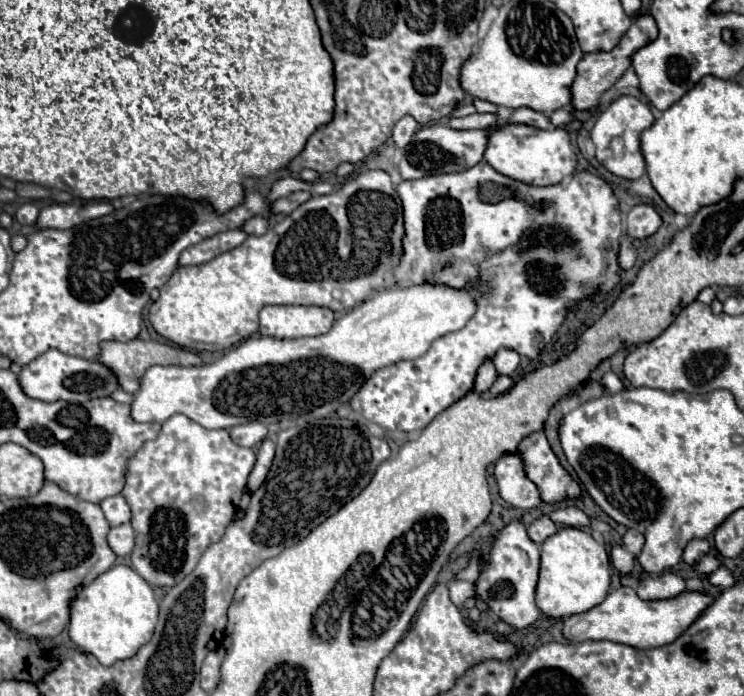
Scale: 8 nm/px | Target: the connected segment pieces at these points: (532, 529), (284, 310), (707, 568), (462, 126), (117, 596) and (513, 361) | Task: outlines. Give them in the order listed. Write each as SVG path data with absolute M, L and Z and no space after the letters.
M539 516L537 520L533 520L533 522L529 524L527 532L529 532L529 538L531 538L535 544L541 544L545 538L549 538L551 534L555 534L557 528L555 528L555 524L553 524L553 520L551 520L549 516Z
M265 306L259 320L263 336L301 338L325 334L333 326L335 314L321 306Z
M707 554L705 558L701 558L701 562L699 562L695 568L697 568L701 574L711 574L711 572L715 572L719 566L721 566L721 560L719 560L717 556Z
M471 114L471 116L465 116L465 118L451 118L449 120L449 126L455 128L455 130L483 130L483 128L489 128L493 122L497 122L497 116L495 114Z
M117 564L89 586L85 586L71 602L71 640L87 654L93 654L103 666L113 666L117 660L127 660L153 638L159 618L159 602L153 588L129 566Z
M499 350L493 364L499 374L513 374L513 370L519 366L519 354L513 354L513 350Z

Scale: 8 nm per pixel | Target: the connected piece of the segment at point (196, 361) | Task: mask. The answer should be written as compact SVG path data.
M133 338L129 342L101 342L101 352L97 356L97 360L107 366L115 376L119 386L129 392L135 394L141 374L145 374L145 370L149 366L155 364L177 364L177 366L199 366L201 358L189 350L181 350L179 346L169 346L169 344L161 344L161 342L153 342L153 340L141 340L141 338Z

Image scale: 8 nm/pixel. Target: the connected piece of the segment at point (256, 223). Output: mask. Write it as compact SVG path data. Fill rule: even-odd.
M253 218L253 222L245 222L245 226L243 226L243 230L245 230L245 232L255 234L255 236L265 234L265 230L267 230L267 228L269 228L269 226L267 226L267 222L261 222L261 218Z

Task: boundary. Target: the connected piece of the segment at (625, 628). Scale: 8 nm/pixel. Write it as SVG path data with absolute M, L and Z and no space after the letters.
M621 586L615 592L609 592L607 598L595 608L573 614L563 622L563 636L569 642L585 642L585 640L611 640L619 644L629 644L633 648L657 648L673 642L679 634L685 632L685 626L705 610L713 602L709 596L699 592L685 592L681 598L671 598L669 602L645 602L641 600L633 588Z

